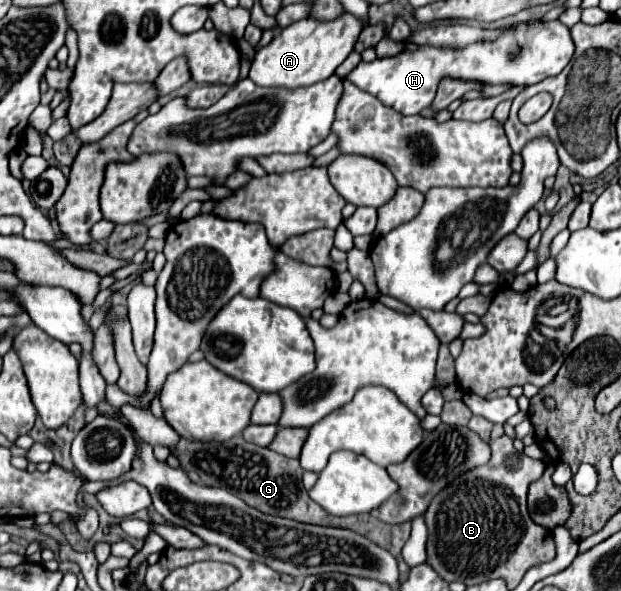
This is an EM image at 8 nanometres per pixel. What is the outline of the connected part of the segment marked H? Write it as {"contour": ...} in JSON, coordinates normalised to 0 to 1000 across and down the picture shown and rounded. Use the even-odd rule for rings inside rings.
{"contour":[[[850,36],[834,39],[828,46],[808,46],[812,52],[795,69],[767,69],[744,83],[731,80],[699,80],[699,76],[676,76],[670,86],[647,86],[634,96],[605,100],[599,107],[583,103],[557,134],[570,137],[570,144],[580,144],[580,151],[589,151],[596,161],[609,164],[622,181],[631,181],[634,188],[647,195],[673,195],[702,161],[705,140],[715,130],[725,134],[744,134],[744,137],[767,137],[776,144],[860,144],[882,130],[892,130],[905,124],[905,117],[918,107],[924,93],[924,69],[918,59],[918,49],[905,42],[902,36]]]}

